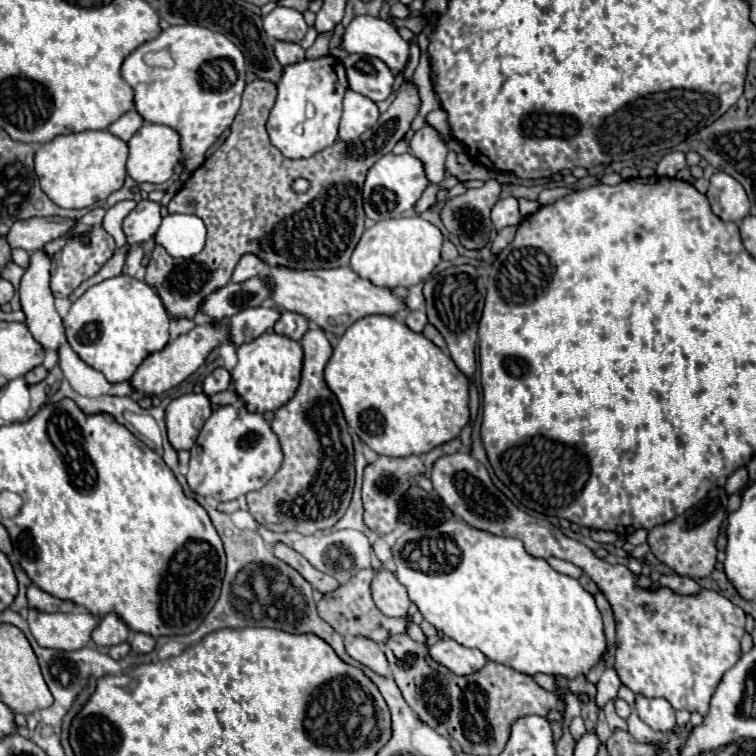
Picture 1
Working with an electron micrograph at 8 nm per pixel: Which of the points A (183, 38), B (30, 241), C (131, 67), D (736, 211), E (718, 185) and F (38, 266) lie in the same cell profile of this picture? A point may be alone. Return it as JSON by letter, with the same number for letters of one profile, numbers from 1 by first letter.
{"A":1,"B":2,"C":1,"D":3,"E":3,"F":4}

